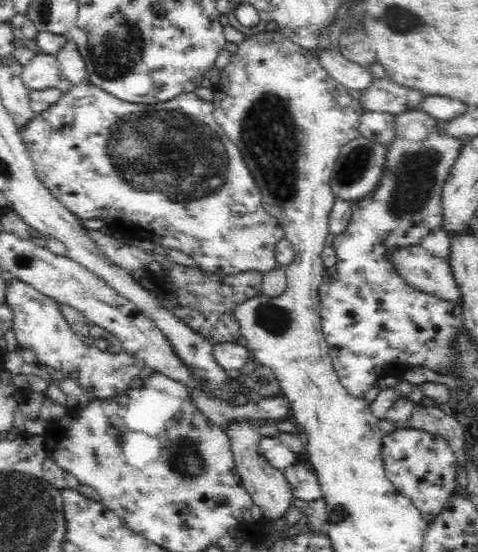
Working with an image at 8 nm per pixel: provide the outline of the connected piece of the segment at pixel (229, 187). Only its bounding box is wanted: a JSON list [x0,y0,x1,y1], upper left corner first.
[20,82,283,274]

